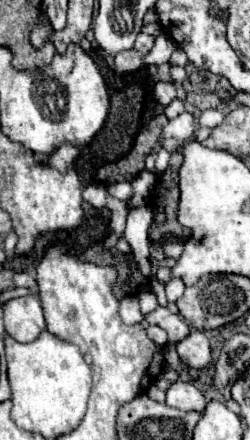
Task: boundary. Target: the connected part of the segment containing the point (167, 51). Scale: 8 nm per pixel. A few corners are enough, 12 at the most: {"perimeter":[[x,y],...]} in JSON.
{"perimeter":[[160,34],[144,58],[145,65],[169,63],[178,48],[166,34]]}

